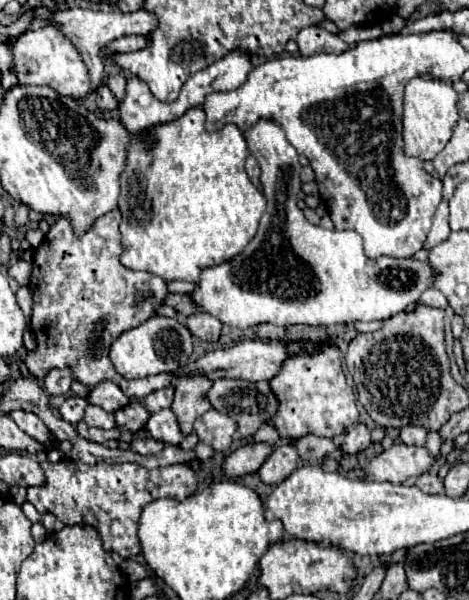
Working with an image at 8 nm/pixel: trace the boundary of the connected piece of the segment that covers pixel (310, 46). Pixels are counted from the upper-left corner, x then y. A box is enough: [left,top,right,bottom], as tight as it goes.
[296,25,348,57]

